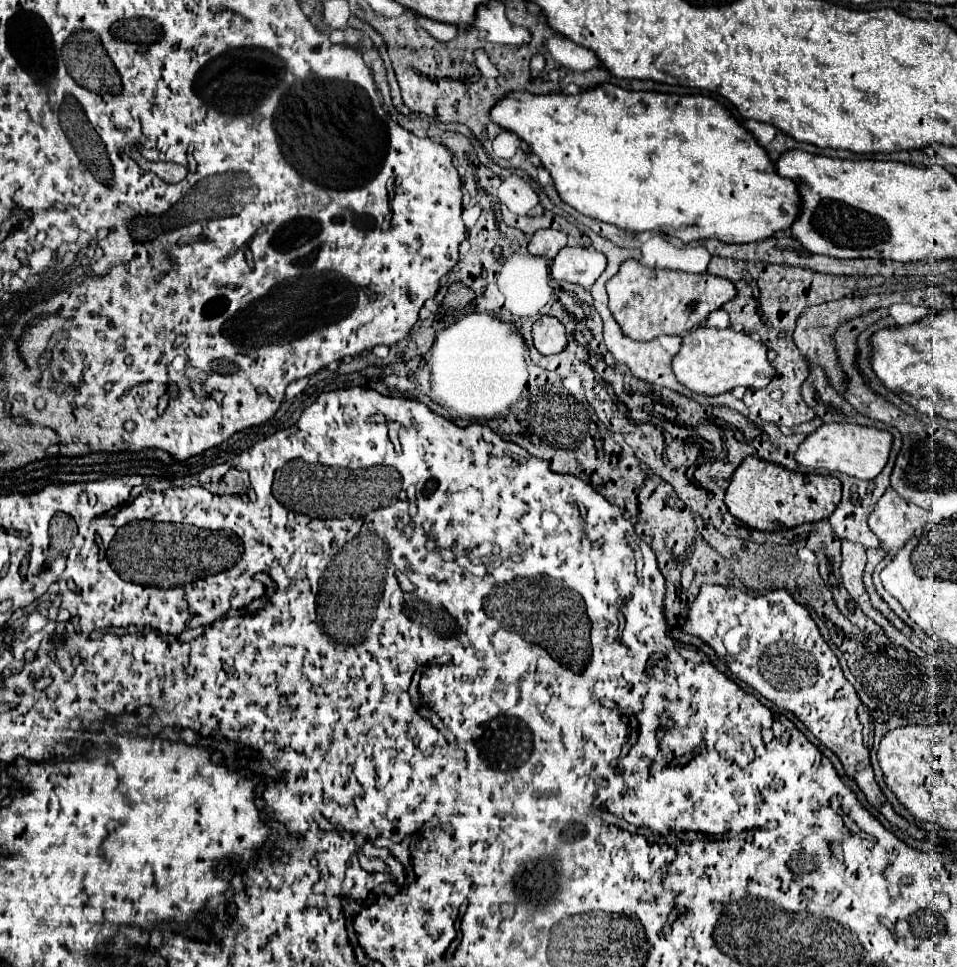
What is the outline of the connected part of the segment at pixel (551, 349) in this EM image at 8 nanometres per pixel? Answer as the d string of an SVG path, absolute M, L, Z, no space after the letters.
M543 317L533 325L533 341L541 355L555 355L565 349L565 327L555 317Z

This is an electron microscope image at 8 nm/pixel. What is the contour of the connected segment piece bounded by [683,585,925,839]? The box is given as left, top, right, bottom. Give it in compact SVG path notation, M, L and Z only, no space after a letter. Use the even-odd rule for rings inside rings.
M703 585L695 603L689 607L689 619L683 629L709 643L743 683L803 721L803 725L839 757L845 773L891 825L907 831L915 839L925 837L925 831L907 823L893 811L876 783L869 763L869 747L863 741L863 725L857 717L861 699L843 677L839 659L823 641L809 611L795 603L787 591L751 597L735 587Z

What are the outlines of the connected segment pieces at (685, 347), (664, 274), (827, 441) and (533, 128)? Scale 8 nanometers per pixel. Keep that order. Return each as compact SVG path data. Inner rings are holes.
M697 327L693 329L689 335L683 337L681 343L681 351L673 357L671 369L677 377L677 381L681 385L685 385L689 391L697 393L697 395L721 395L727 393L731 389L735 389L737 385L743 387L767 387L769 381L773 379L775 371L771 367L771 363L767 361L767 347L761 341L753 341L749 335L745 333L735 333L733 329L713 329L713 327Z
M625 261L605 287L615 321L621 331L635 341L649 341L661 335L685 335L737 293L729 279L709 273L689 275L683 271L653 271L637 261Z
M823 423L815 433L807 435L795 453L795 461L805 469L839 471L855 479L873 479L885 467L891 451L893 437L887 431L849 425L849 423Z
M603 83L593 89L581 91L577 95L565 95L565 93L547 93L547 95L535 95L529 91L511 91L503 95L489 111L489 117L493 123L497 123L501 129L515 133L523 143L527 143L529 153L537 155L541 161L541 167L545 167L551 177L553 185L567 205L577 209L579 213L611 223L619 229L641 233L641 231L659 231L671 237L679 237L685 243L699 241L699 239L717 239L723 243L737 243L729 241L729 237L747 237L749 241L761 241L771 237L775 231L785 231L791 227L791 223L797 217L799 209L799 193L797 183L783 179L775 173L775 167L763 147L755 143L751 133L743 125L735 121L735 117L715 99L707 95L673 95L673 93L657 93L657 91L625 91L617 85Z

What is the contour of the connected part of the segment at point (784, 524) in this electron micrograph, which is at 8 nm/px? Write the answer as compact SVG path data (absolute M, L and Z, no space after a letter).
M747 457L731 477L725 493L729 513L745 525L759 531L793 529L803 523L829 519L841 501L841 481L831 475L797 473L781 465L765 463L757 457Z

